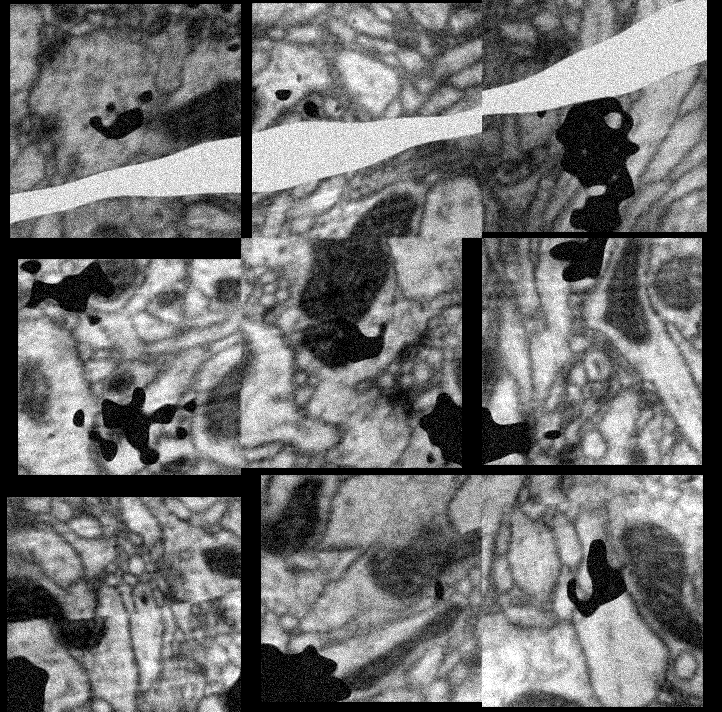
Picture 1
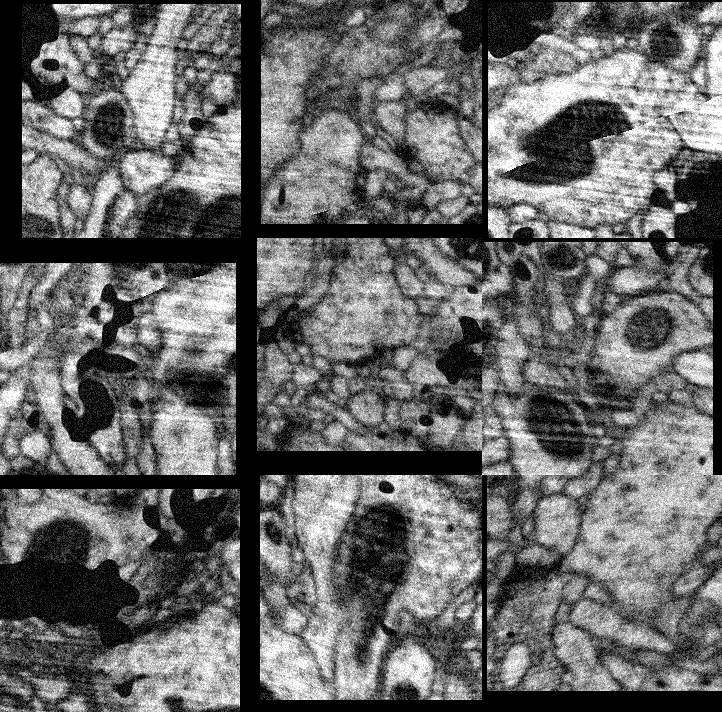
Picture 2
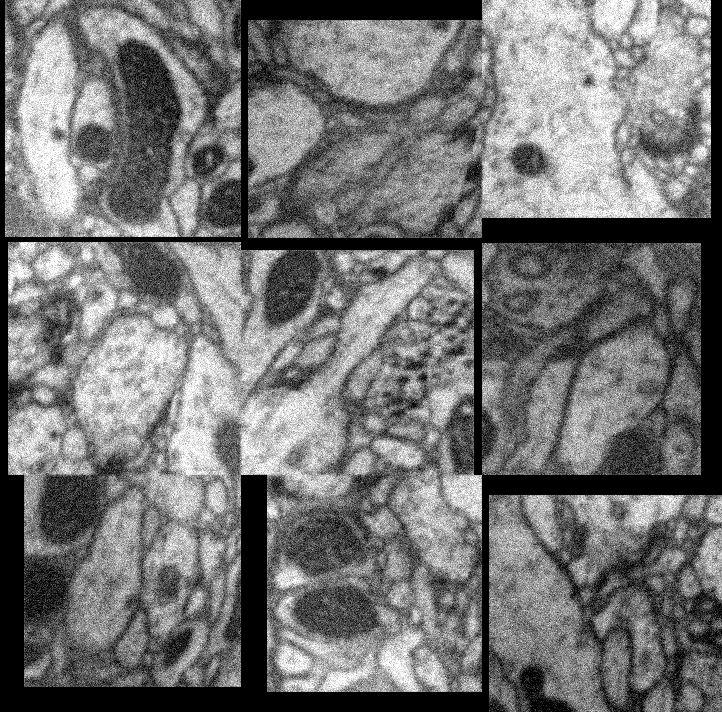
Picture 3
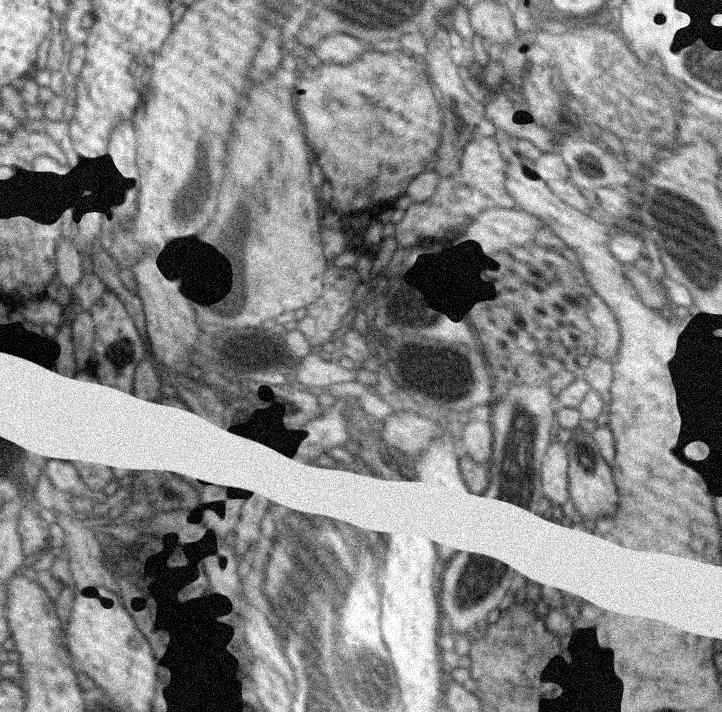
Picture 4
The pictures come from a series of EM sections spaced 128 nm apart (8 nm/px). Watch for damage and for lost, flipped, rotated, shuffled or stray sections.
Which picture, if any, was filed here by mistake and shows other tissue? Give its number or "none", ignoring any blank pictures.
none

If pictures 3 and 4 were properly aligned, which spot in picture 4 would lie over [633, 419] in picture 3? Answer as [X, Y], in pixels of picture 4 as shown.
[103, 690]

